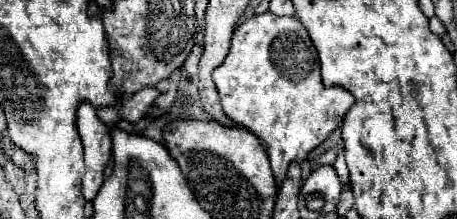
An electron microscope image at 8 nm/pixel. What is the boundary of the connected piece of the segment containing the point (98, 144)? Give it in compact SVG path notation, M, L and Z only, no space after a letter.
M83 101L77 109L77 129L85 149L87 167L83 175L83 195L91 201L103 183L103 169L111 159L111 135L109 127L95 115L89 101Z

